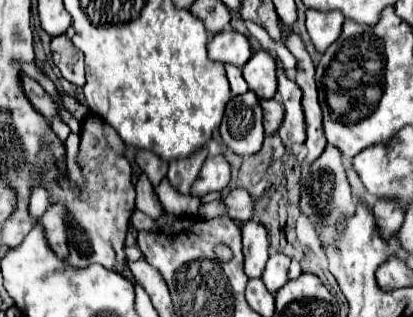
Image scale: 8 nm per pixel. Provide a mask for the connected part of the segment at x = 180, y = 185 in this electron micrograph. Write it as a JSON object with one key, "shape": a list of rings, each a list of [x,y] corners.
{"shape":[[[204,149],[204,153],[196,153],[196,157],[188,157],[188,161],[172,161],[166,177],[178,193],[190,195],[190,187],[202,169],[206,153],[208,153],[208,149]]]}

